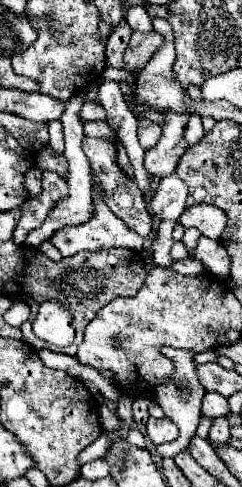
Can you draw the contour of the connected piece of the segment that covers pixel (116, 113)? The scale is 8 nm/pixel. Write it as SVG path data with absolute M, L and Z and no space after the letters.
M101 81L99 85L99 97L101 103L105 107L107 113L107 123L111 127L115 127L121 145L127 149L127 155L133 163L135 169L135 181L139 185L139 189L145 193L151 189L151 175L145 171L143 167L143 149L139 145L137 139L137 117L129 111L129 107L125 105L123 93L119 89L119 81Z

